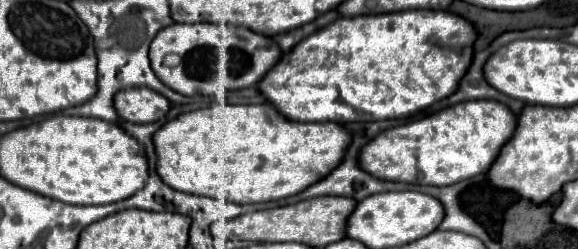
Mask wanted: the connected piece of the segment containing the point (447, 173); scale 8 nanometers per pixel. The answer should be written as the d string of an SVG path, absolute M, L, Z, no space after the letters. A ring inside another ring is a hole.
M468 100L434 112L426 118L388 128L374 136L358 156L360 168L374 178L406 184L450 186L484 174L500 148L514 134L516 116L496 100Z

